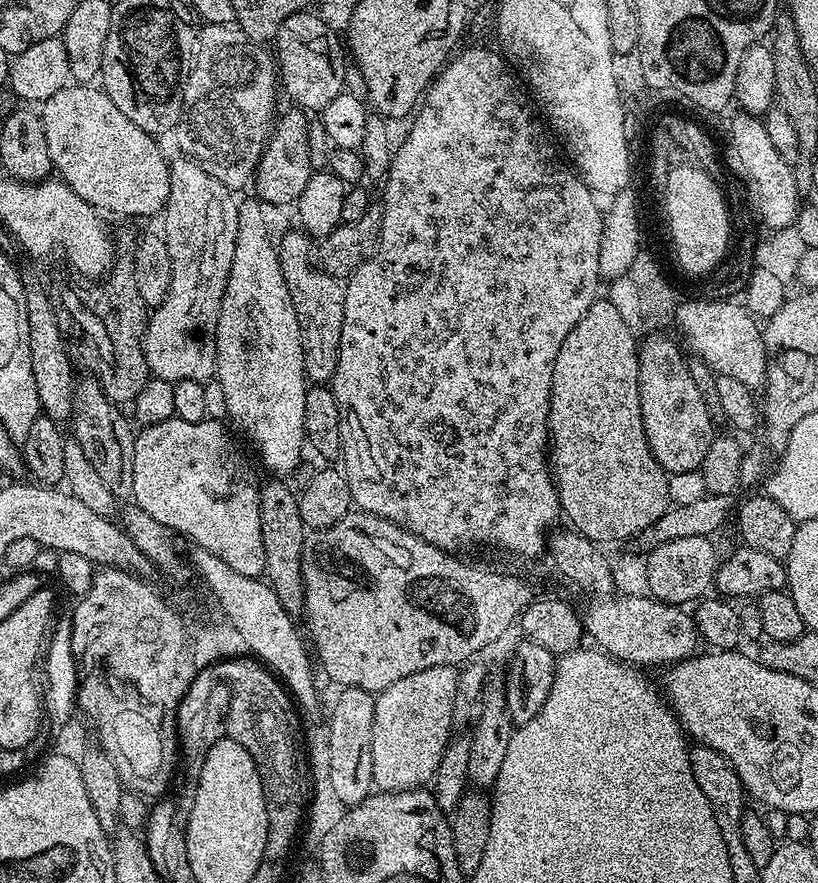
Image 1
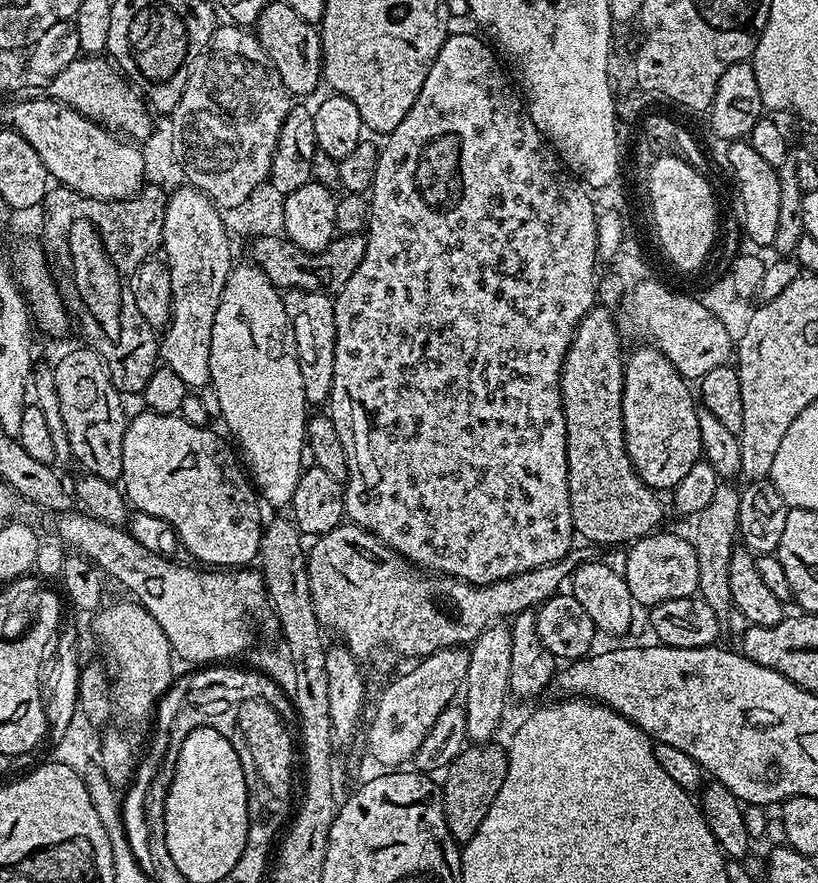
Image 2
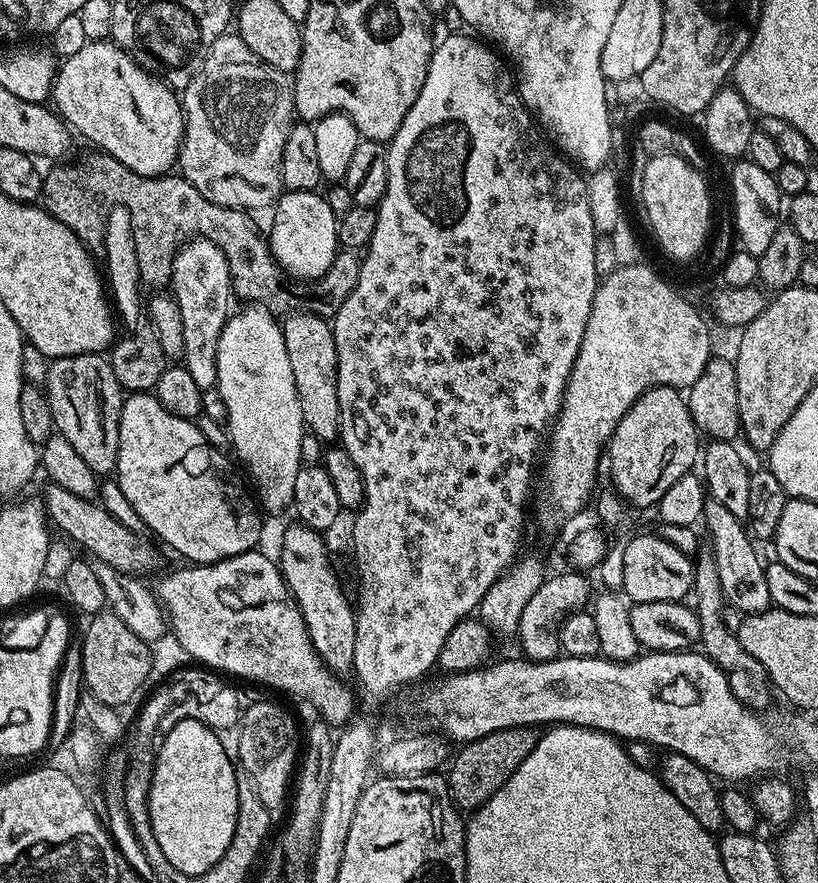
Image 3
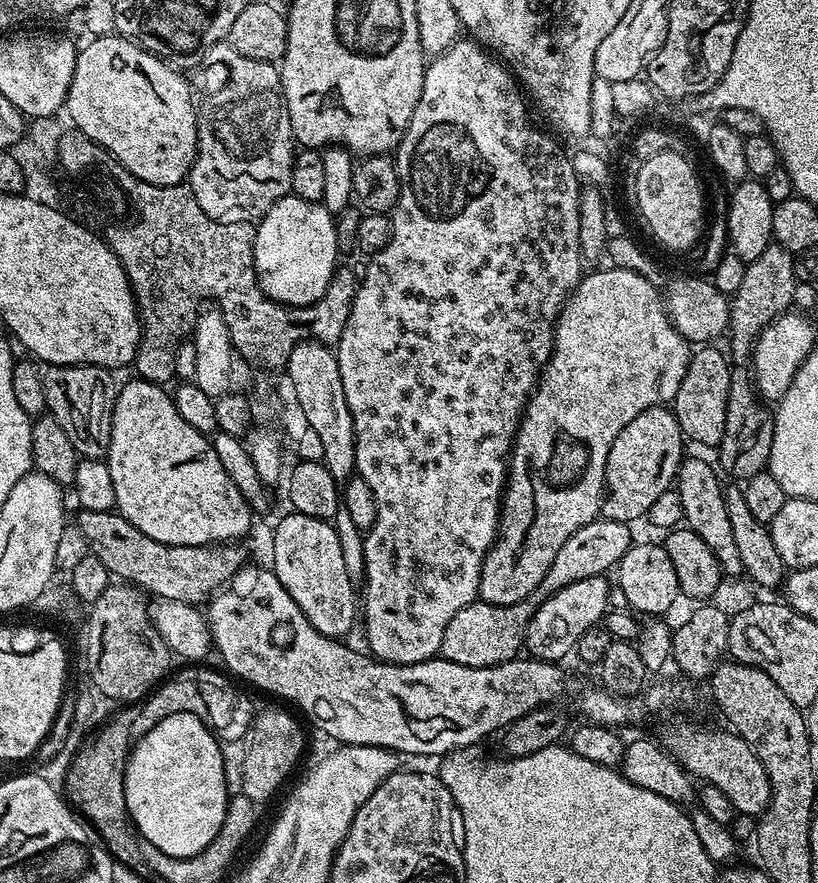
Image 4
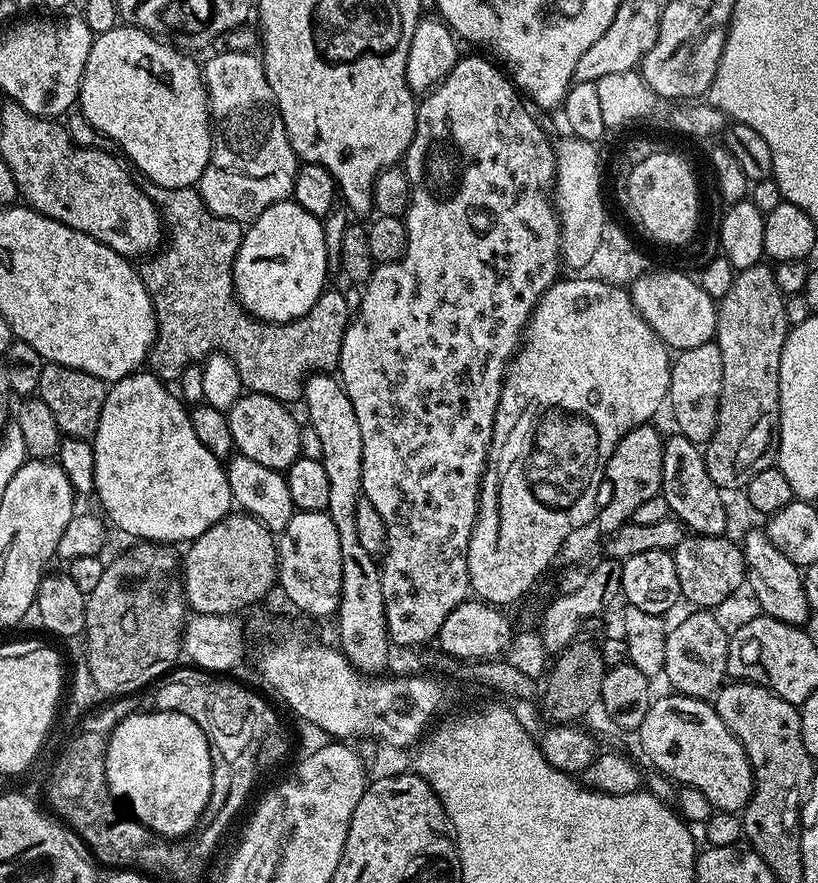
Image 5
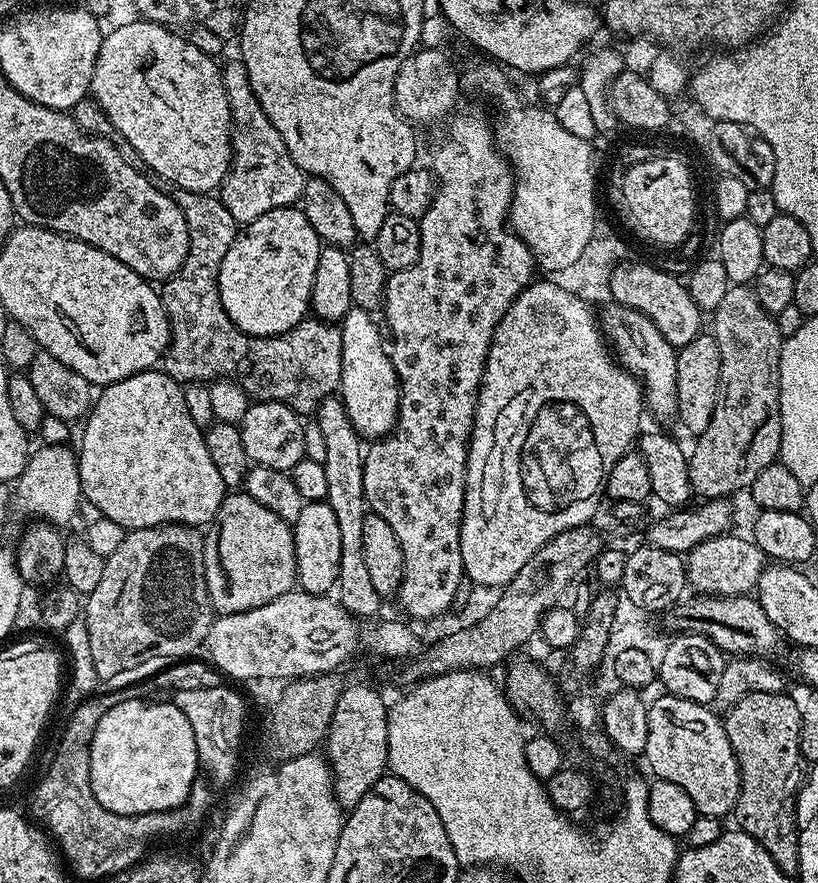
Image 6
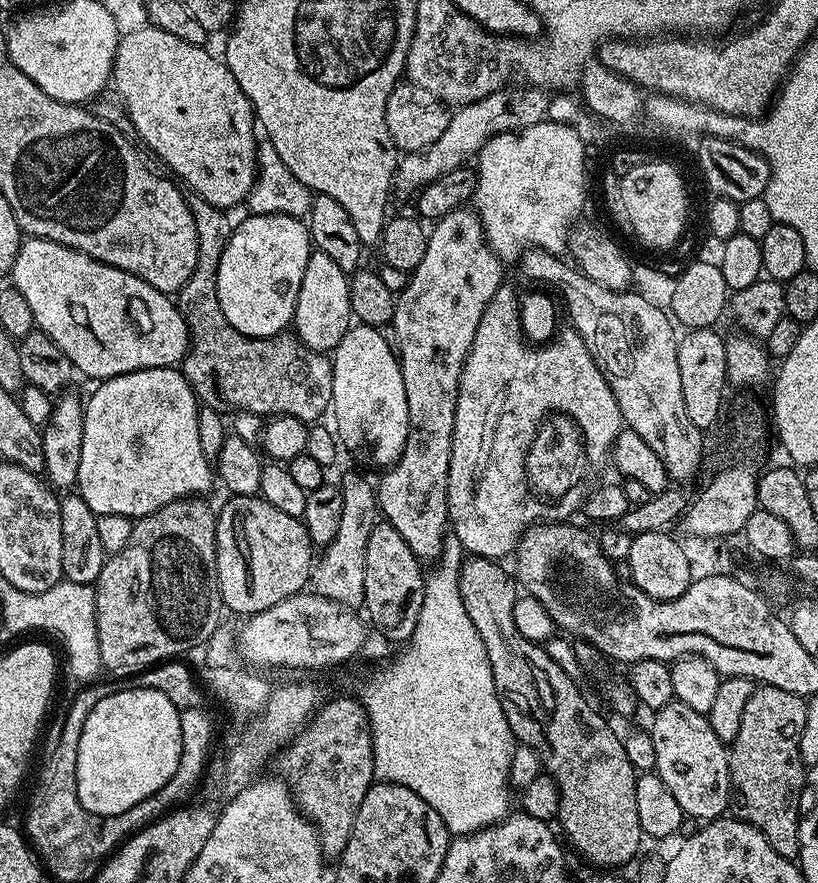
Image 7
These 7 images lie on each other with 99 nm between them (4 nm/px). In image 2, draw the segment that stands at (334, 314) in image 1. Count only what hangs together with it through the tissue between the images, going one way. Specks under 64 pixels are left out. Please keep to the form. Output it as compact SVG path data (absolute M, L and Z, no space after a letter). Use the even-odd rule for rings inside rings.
M294 288L283 293L286 314L291 317L294 342L297 344L298 366L301 367L302 386L309 405L329 403L334 382L334 300L329 293L307 292Z

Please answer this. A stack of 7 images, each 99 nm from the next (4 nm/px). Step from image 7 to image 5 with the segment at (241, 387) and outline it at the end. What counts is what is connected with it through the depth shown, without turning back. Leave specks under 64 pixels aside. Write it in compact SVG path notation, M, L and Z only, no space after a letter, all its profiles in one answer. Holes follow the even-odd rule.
M149 183L146 191L148 197L158 205L170 237L167 241L168 249L166 244L163 250L145 259L141 263L145 264L138 268L156 308L156 340L148 352L147 371L159 380L176 382L191 364L203 362L213 352L221 351L232 359L234 366L238 366L238 374L247 391L266 394L275 400L293 402L292 400L299 401L303 397L304 383L309 376L328 374L339 369L340 343L350 323L350 311L343 291L324 291L305 316L285 324L268 324L265 320L248 315L236 297L236 287L232 281L232 267L244 237L241 221L216 216L205 206L204 199L195 187L163 188Z

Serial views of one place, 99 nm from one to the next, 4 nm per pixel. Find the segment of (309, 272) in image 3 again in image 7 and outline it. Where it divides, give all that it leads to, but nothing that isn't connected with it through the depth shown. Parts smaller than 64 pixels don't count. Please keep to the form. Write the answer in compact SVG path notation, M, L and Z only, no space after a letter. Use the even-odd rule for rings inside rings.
M262 214L261 216L245 215L245 220L241 224L237 223L232 230L232 236L228 240L226 250L222 254L222 262L218 262L218 278L216 279L216 289L218 290L218 302L226 322L234 326L247 336L278 336L281 335L291 325L294 306L298 302L298 290L302 286L302 274L306 274L306 262L313 254L314 245L312 237L308 235L307 223L299 216L283 216L282 214Z

